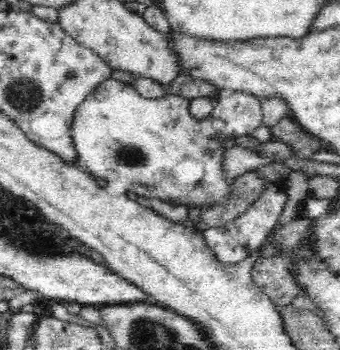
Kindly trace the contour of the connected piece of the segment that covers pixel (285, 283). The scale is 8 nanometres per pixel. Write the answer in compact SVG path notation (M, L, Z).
M272 256L256 260L252 270L256 286L260 287L278 306L291 305L301 292L295 283L287 261Z

